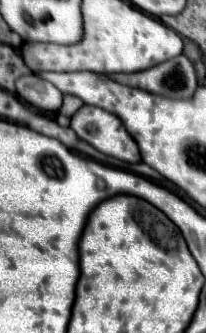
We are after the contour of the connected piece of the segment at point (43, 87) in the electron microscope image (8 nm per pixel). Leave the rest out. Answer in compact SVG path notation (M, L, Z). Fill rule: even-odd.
M30 73L16 81L18 95L40 111L58 111L62 105L62 93L46 79Z

